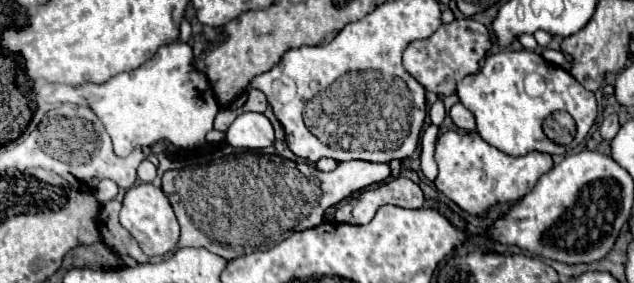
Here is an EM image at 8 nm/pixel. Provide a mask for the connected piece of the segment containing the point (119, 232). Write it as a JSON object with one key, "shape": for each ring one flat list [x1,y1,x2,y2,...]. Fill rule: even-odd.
{"shape":[[116,199,102,205,100,215,98,215,98,229,100,229,102,241,108,247,112,247,114,251,134,257,138,263,156,263,158,259,144,255,142,249,138,247,138,243,134,241,134,237,130,233,126,233,126,229,120,225,118,214,121,207,121,202]]}

